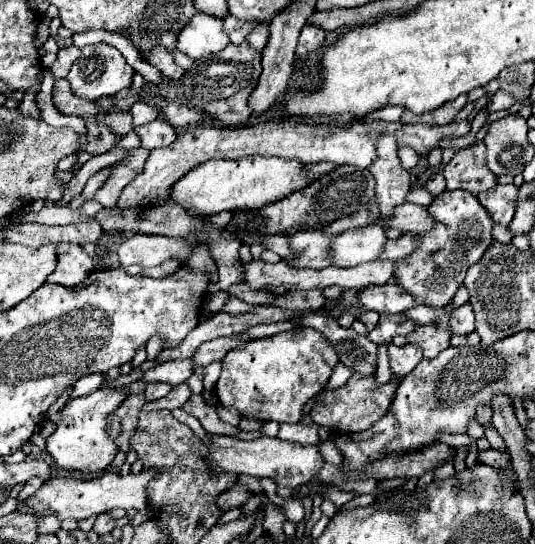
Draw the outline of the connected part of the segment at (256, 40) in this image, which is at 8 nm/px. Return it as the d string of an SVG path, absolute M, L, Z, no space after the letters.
M257 25L257 27L251 31L251 35L247 37L247 41L249 41L249 45L253 45L257 51L263 51L263 47L265 47L267 41L269 41L269 27L267 27L267 25Z

